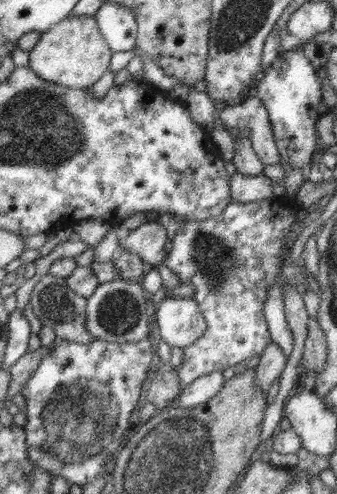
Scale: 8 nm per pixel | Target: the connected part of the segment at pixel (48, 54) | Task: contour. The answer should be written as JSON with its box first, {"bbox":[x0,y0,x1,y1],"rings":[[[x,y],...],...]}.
{"bbox":[29,16,113,88],"rings":[[[69,16],[41,34],[29,54],[29,68],[41,79],[67,88],[88,88],[108,70],[113,51],[101,35],[94,17]]]}

